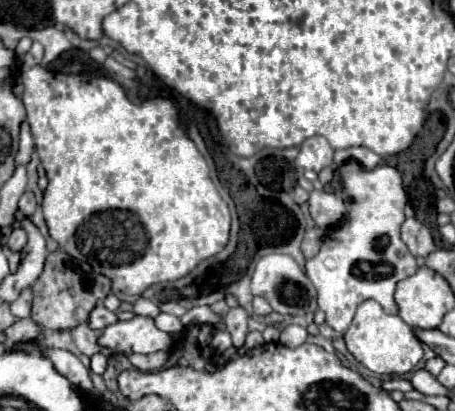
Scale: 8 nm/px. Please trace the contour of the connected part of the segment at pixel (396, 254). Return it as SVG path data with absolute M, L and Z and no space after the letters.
M350 160L340 166L340 174L348 196L348 220L332 230L324 238L320 252L306 262L306 276L318 290L318 304L326 314L326 324L336 332L348 330L356 306L370 298L376 300L388 314L396 314L396 282L418 270L416 258L400 240L400 224L404 222L406 206L400 172L392 166L364 170L358 162Z

